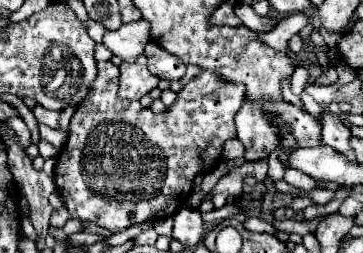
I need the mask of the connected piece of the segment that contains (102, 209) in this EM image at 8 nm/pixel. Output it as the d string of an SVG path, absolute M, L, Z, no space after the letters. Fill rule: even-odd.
M105 61L97 63L97 69L99 73L95 85L91 85L91 105L77 109L71 117L67 143L55 163L55 185L63 205L73 219L93 221L111 233L127 229L135 223L171 217L187 203L193 191L195 175L203 167L213 167L217 157L221 157L223 143L227 139L235 139L233 119L245 99L245 89L243 85L221 83L213 73L199 73L183 87L169 113L155 115L151 109L143 109L139 101L131 103L117 99L119 67Z

